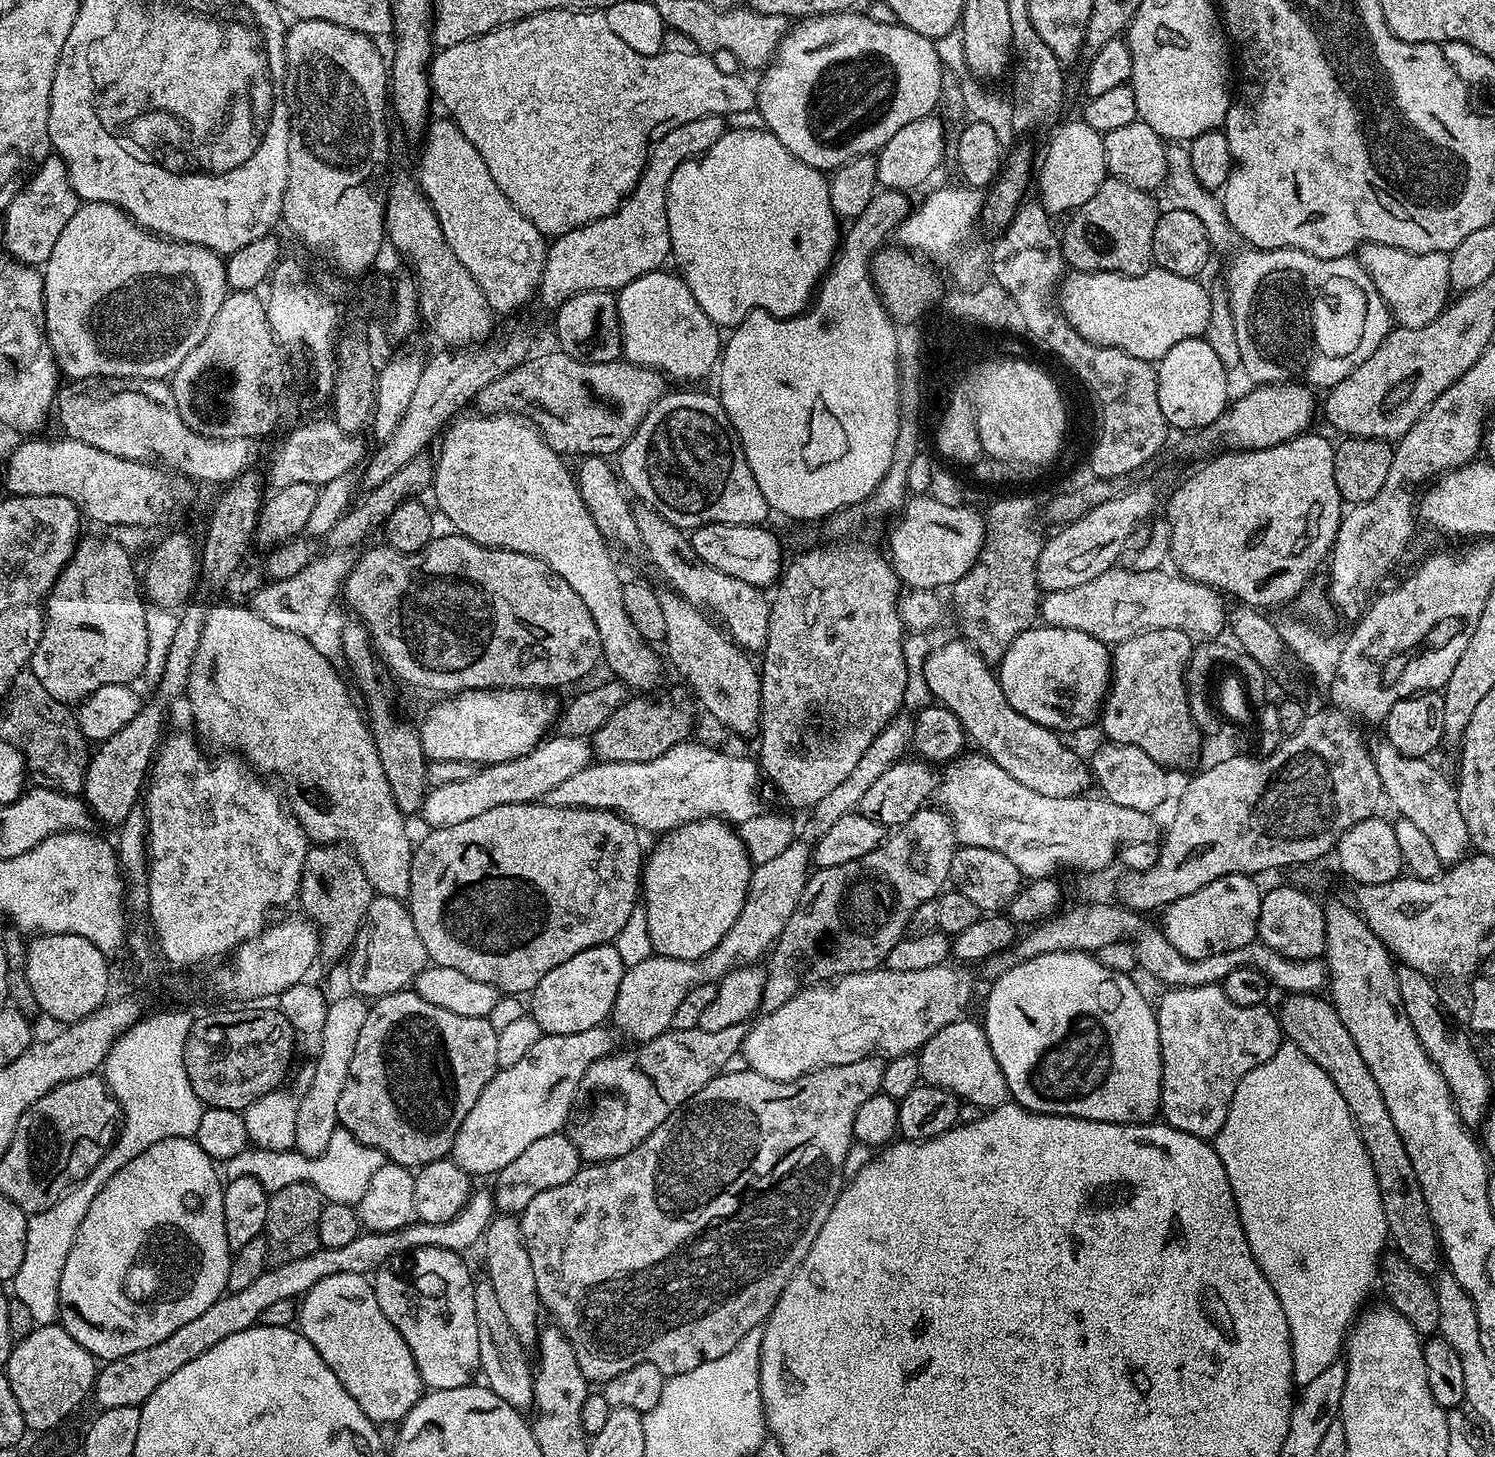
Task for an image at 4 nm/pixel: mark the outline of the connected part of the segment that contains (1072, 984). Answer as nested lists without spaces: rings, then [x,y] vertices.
[[[1051,952],[1015,964],[1013,968],[1006,970],[1006,974],[991,981],[992,989],[984,1000],[982,1023],[986,1038],[990,1042],[990,1050],[994,1050],[998,1066],[1002,1066],[1008,1095],[1015,1103],[1027,1108],[1029,1112],[1045,1112],[1047,1116],[1077,1116],[1083,1120],[1097,1120],[1111,1124],[1146,1124],[1157,1119],[1162,1086],[1162,1054],[1158,1042],[1156,1009],[1150,1000],[1148,1004],[1143,990],[1131,980],[1132,978],[1127,972],[1115,972],[1102,966],[1102,962],[1098,962],[1095,955],[1087,952]]]

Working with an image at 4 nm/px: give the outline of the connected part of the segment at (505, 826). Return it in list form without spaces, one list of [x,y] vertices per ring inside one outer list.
[[[541,802],[531,804],[507,804],[494,806],[494,810],[485,810],[483,814],[469,818],[467,822],[458,822],[458,826],[432,828],[424,841],[415,845],[410,866],[410,894],[406,901],[408,913],[414,918],[418,929],[418,938],[426,946],[429,961],[435,967],[450,966],[450,970],[459,970],[462,974],[474,978],[474,982],[486,982],[502,994],[528,994],[532,989],[562,962],[570,962],[574,954],[590,950],[615,941],[618,930],[626,926],[630,914],[638,907],[642,896],[642,873],[646,859],[645,849],[640,849],[641,833],[630,821],[616,812],[606,809],[559,808]]]

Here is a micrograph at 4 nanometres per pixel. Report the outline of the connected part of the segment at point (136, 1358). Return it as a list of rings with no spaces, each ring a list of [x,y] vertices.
[[[475,1189],[469,1196],[466,1206],[450,1222],[426,1223],[417,1221],[398,1230],[390,1232],[365,1231],[354,1242],[347,1246],[319,1248],[314,1254],[306,1254],[306,1258],[294,1258],[294,1262],[286,1262],[269,1266],[246,1290],[228,1292],[220,1297],[210,1310],[198,1314],[191,1322],[186,1322],[170,1338],[162,1338],[162,1342],[154,1342],[154,1346],[146,1346],[146,1350],[134,1350],[134,1354],[126,1354],[117,1360],[109,1360],[96,1373],[94,1385],[94,1400],[96,1408],[103,1410],[114,1406],[134,1406],[139,1408],[170,1378],[170,1374],[182,1370],[186,1362],[194,1362],[198,1354],[206,1354],[210,1346],[218,1346],[222,1338],[230,1338],[230,1334],[238,1334],[242,1330],[253,1327],[259,1321],[260,1315],[270,1305],[287,1300],[302,1298],[322,1278],[331,1278],[334,1274],[358,1274],[368,1276],[377,1268],[387,1264],[389,1260],[403,1257],[416,1248],[442,1248],[452,1252],[463,1253],[466,1249],[481,1241],[489,1222],[496,1214],[495,1195],[491,1189]]]

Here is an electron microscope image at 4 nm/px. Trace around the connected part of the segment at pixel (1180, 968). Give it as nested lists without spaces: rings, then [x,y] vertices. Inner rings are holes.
[[[1259,940],[1247,943],[1242,947],[1216,950],[1206,958],[1198,960],[1186,958],[1167,941],[1163,943],[1162,950],[1164,951],[1164,963],[1160,966],[1160,978],[1166,986],[1192,987],[1220,984],[1231,971],[1242,968],[1257,968],[1275,987],[1277,985],[1288,994],[1316,994],[1327,985],[1327,965],[1323,959],[1317,957],[1308,960],[1287,959]]]

